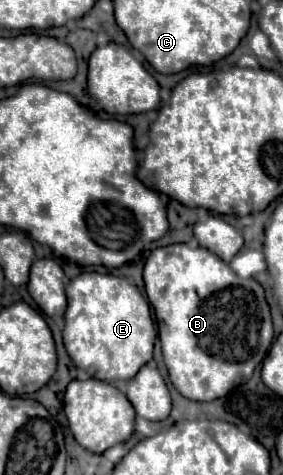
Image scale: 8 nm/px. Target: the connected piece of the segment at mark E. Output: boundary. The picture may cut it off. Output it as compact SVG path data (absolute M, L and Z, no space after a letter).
M83 272L69 282L63 344L73 364L91 378L103 382L133 378L151 360L155 336L149 302L127 278Z

